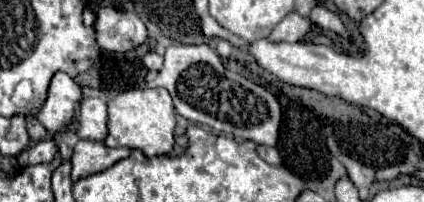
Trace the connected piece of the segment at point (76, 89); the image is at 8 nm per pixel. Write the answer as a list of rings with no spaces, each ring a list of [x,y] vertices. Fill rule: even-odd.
[[[60,71],[52,79],[48,89],[48,99],[42,105],[36,119],[50,133],[62,133],[72,123],[80,99],[82,99],[82,87],[74,83],[72,77]]]

